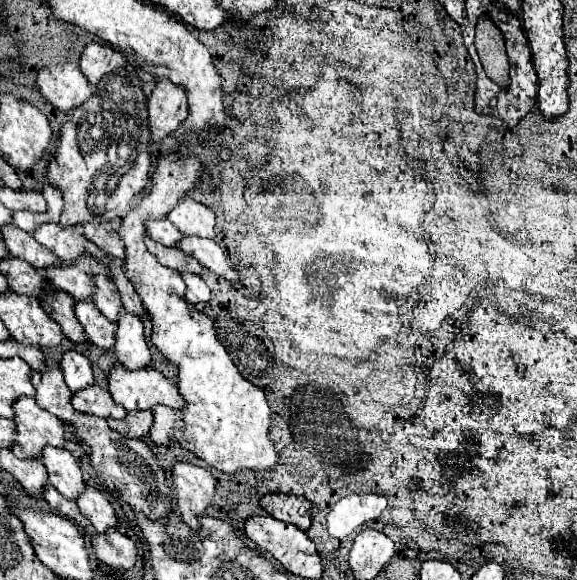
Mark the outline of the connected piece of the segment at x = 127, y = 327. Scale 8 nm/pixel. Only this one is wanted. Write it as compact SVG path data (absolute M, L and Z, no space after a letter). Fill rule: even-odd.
M120 307L118 311L118 331L114 351L118 355L118 361L128 369L140 369L144 365L150 365L152 351L146 341L144 325L140 317L130 313L126 307Z

